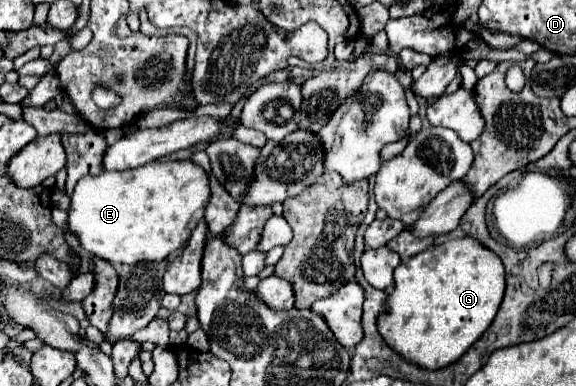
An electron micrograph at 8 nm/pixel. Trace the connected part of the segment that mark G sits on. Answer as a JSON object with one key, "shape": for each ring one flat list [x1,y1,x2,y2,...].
{"shape":[[476,237,450,239,410,257,394,269,394,293,388,295,378,331,404,359,438,369,460,359,490,327,504,297,504,263]]}

